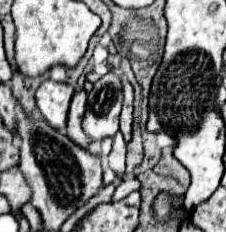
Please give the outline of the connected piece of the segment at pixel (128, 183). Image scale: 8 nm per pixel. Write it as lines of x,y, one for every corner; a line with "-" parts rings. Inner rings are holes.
123,177
123,181
117,185
117,189
115,189
115,193
113,193
113,199
125,199
129,193
133,193
133,191
139,191
139,187
141,187
141,183
139,183
139,179
137,177

